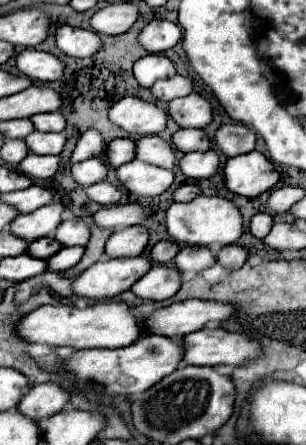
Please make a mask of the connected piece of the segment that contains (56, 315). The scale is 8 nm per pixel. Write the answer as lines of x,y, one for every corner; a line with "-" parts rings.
98,302
84,310
76,306
40,306
18,322
18,336
24,342
68,348
118,348
128,346
142,336
136,316
122,302

